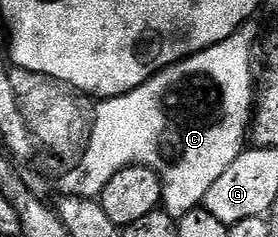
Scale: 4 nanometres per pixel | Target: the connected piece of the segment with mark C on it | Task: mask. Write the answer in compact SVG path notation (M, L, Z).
M247 22L224 42L213 44L208 50L198 52L158 72L148 82L136 86L123 96L102 100L94 110L94 125L84 158L80 166L60 178L61 195L79 196L93 200L101 197L104 186L112 182L112 174L139 164L153 168L162 183L161 207L175 218L188 214L205 201L208 190L232 162L247 147L248 133L252 128L252 113L256 103L256 68L254 72L254 39L258 32Z

